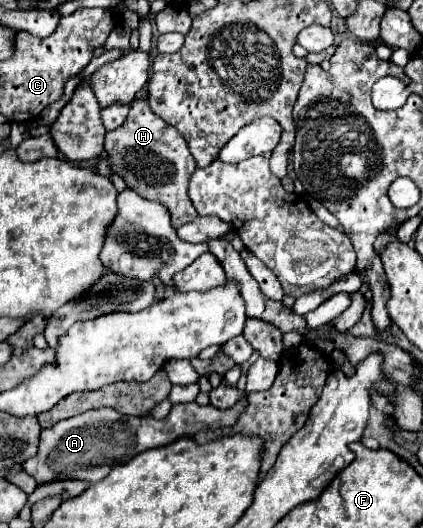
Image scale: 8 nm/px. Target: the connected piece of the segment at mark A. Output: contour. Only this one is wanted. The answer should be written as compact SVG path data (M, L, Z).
M244 399L236 403L236 407L220 411L212 405L200 407L198 403L184 403L174 405L164 419L152 419L152 417L130 417L122 415L112 407L100 407L94 411L80 413L76 417L58 421L56 427L44 429L40 433L40 445L38 453L22 463L22 469L36 479L38 485L60 481L60 479L82 479L88 483L102 481L112 467L128 463L138 453L172 443L180 435L196 435L198 431L206 429L218 429L224 425L232 425L240 411L244 409Z

